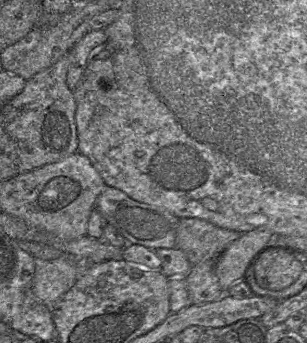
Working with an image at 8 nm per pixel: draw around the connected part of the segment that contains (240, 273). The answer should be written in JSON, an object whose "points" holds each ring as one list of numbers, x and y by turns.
{"points":[[269,230,242,233,218,257,215,261,215,273,225,293,233,284,244,279,248,266,257,260,272,234,274,233]]}

